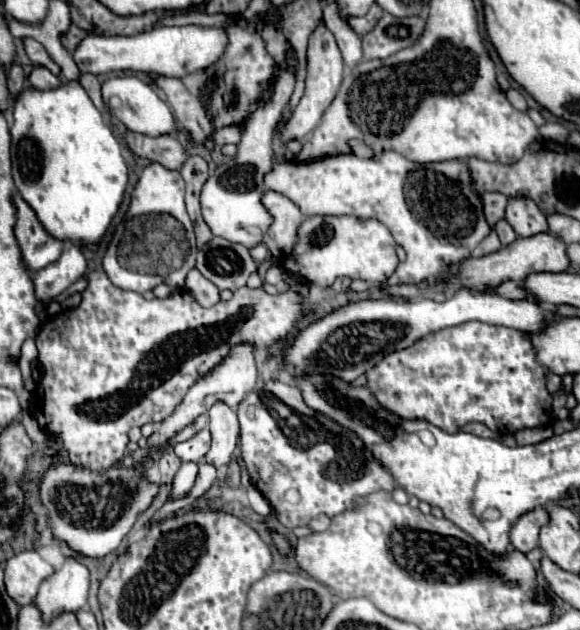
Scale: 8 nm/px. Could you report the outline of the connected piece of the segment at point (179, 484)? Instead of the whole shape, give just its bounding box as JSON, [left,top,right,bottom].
[172,463,198,499]

